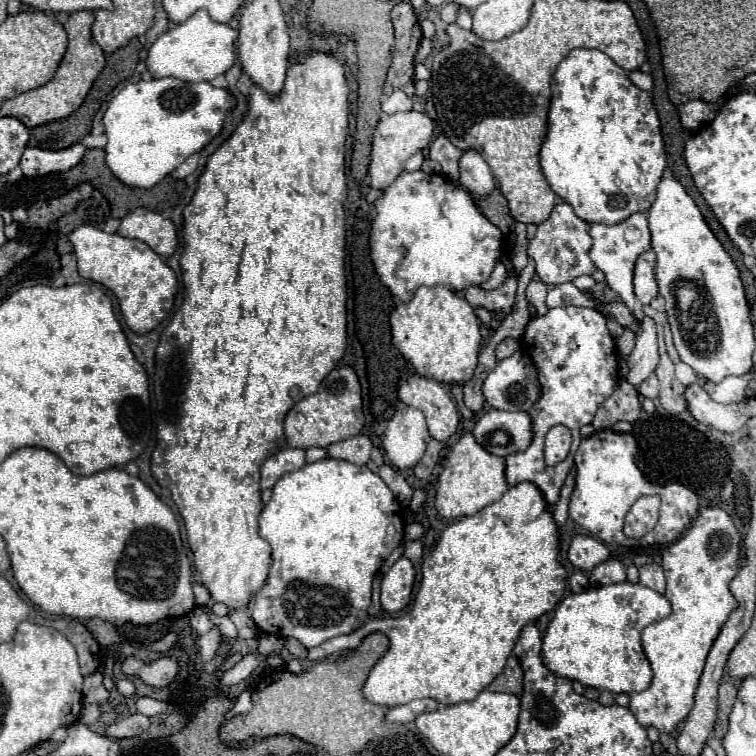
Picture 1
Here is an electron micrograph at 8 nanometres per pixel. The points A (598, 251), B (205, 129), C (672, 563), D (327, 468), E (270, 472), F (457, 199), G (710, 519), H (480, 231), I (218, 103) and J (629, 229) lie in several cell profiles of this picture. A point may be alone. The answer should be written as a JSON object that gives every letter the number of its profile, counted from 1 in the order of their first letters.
{"A":1,"B":2,"C":3,"D":4,"E":5,"F":6,"G":3,"H":6,"I":2,"J":1}

